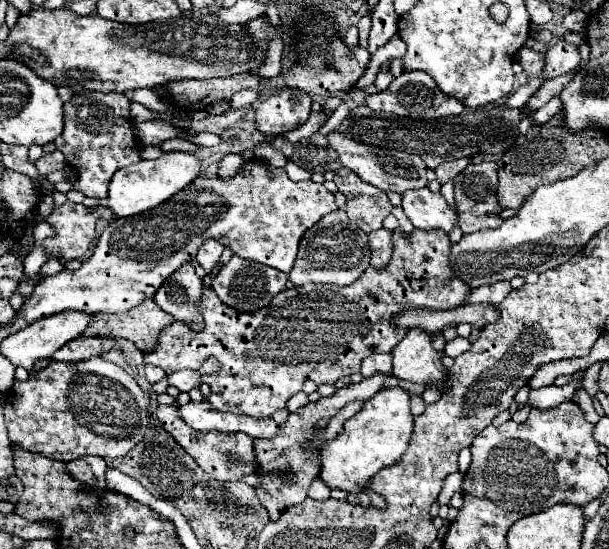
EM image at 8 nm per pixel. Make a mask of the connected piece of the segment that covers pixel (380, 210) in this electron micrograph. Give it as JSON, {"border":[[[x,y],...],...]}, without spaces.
{"border":[[[341,167],[333,177],[337,189],[347,197],[347,215],[365,233],[381,229],[383,219],[391,213],[391,201],[387,193],[361,181],[355,173]]]}

